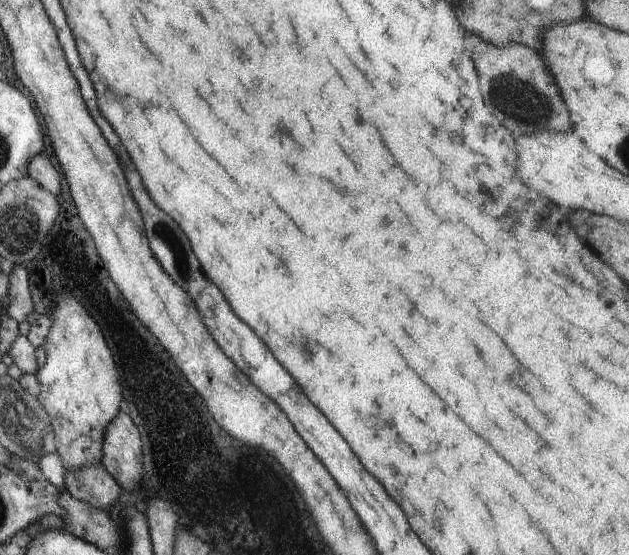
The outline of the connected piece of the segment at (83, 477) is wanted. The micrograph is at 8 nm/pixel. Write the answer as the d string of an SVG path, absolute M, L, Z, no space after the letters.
M99 462L93 466L64 471L64 486L71 497L103 510L115 503L121 492L120 486Z

